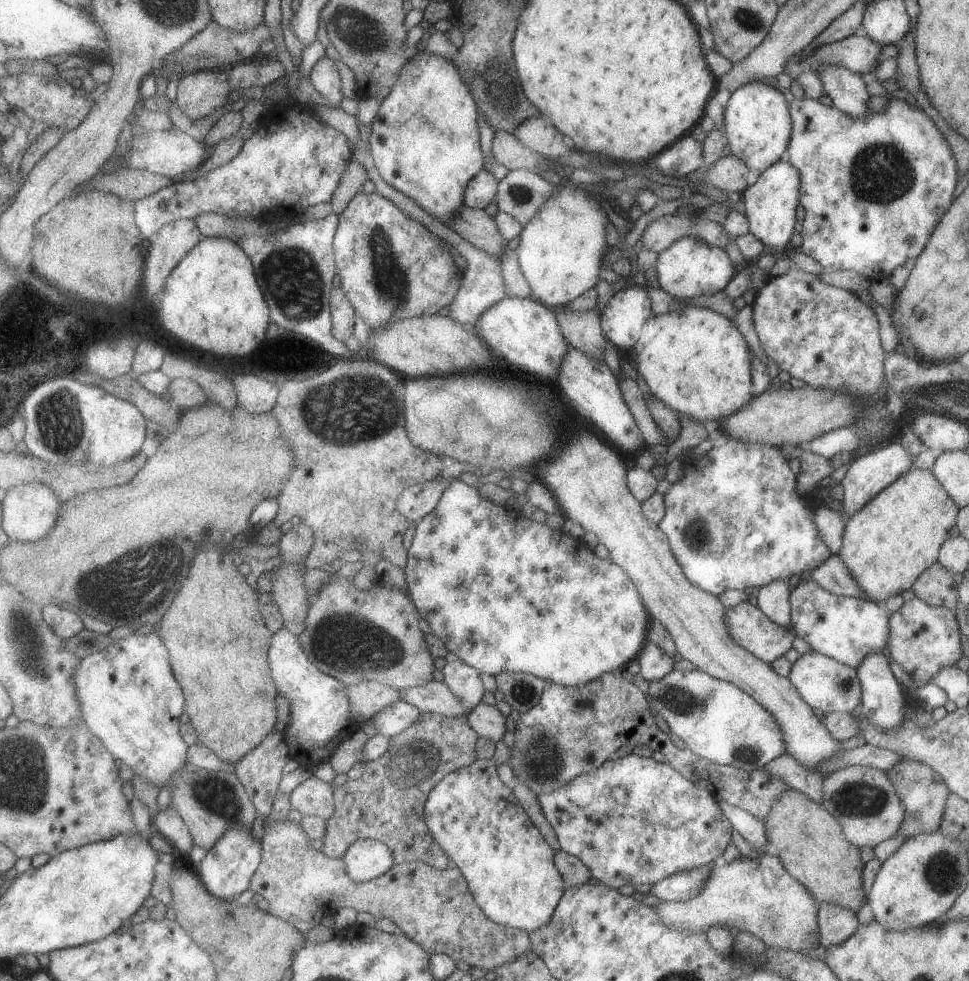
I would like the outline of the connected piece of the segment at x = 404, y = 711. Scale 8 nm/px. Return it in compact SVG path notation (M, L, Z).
M401 700L391 706L383 707L383 710L373 716L371 722L377 732L392 737L401 734L414 722L417 722L421 713L421 710L413 704Z

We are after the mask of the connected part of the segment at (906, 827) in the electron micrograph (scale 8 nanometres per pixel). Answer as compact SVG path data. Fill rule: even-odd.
M901 759L890 766L885 774L894 784L899 802L904 808L904 817L896 834L914 837L921 833L930 833L939 829L945 801L950 793L946 784L932 768L921 761Z

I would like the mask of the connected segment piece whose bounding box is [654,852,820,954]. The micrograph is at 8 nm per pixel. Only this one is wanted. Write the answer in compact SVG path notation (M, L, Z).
M774 852L761 853L758 857L735 857L730 864L715 866L702 891L686 901L659 901L655 905L654 913L661 922L670 929L678 931L703 931L715 924L723 923L730 928L734 925L738 929L747 930L762 940L766 947L787 949L806 953L820 944L818 933L817 902L814 896L799 882L796 881L784 868L779 857Z

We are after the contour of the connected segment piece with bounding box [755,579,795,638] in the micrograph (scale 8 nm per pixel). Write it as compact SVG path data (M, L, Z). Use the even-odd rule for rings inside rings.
M777 579L759 587L755 604L771 622L786 629L795 638L790 626L790 602L788 601L790 591L787 581L787 579Z

